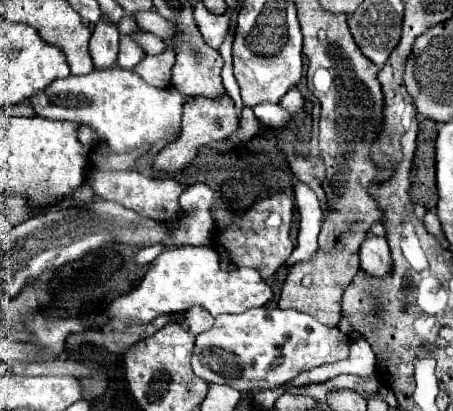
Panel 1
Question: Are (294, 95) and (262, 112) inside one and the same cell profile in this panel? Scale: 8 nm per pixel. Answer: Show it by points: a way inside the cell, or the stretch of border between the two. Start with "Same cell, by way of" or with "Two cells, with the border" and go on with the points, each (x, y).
Two cells, with the border (279, 102), (289, 112), (289, 115), (292, 118)

